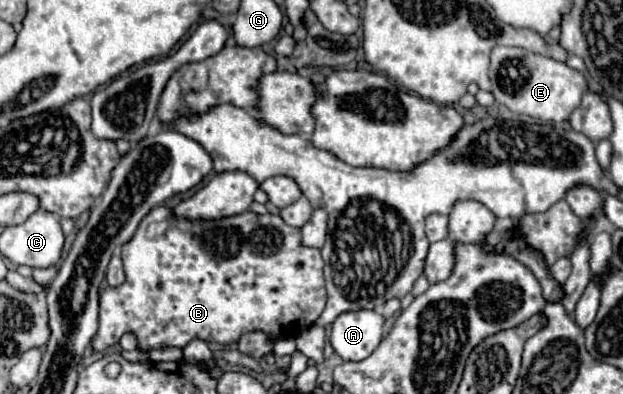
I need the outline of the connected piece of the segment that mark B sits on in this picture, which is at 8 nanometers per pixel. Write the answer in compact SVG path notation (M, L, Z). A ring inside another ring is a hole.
M160 205L160 207L154 207L142 219L142 225L138 227L138 233L134 235L134 239L122 247L122 261L124 261L126 281L118 287L100 287L100 327L98 327L98 333L92 339L92 351L104 351L104 349L116 345L120 341L120 337L128 331L136 335L138 349L142 349L142 351L164 349L164 347L182 349L194 337L198 337L202 341L214 341L214 343L220 343L220 345L230 345L230 343L236 343L242 337L242 333L250 333L250 331L264 331L270 339L280 339L282 333L286 333L286 331L294 333L294 331L304 331L304 329L312 327L316 323L316 319L322 315L324 305L326 305L326 289L324 289L324 275L322 275L324 261L320 257L320 251L304 247L300 243L300 229L286 225L280 215L272 215L272 213L256 215L252 211L246 211L246 213L222 217L222 219L216 219L216 221L202 221L202 219L176 217L170 207Z

